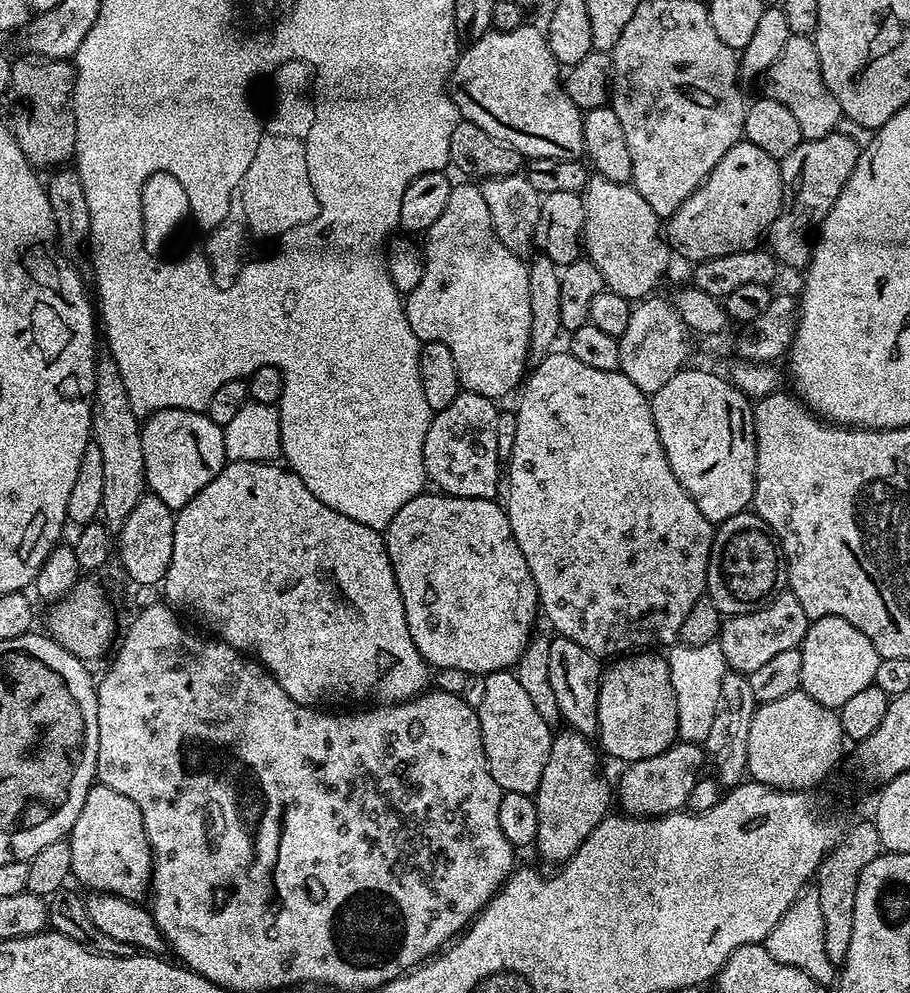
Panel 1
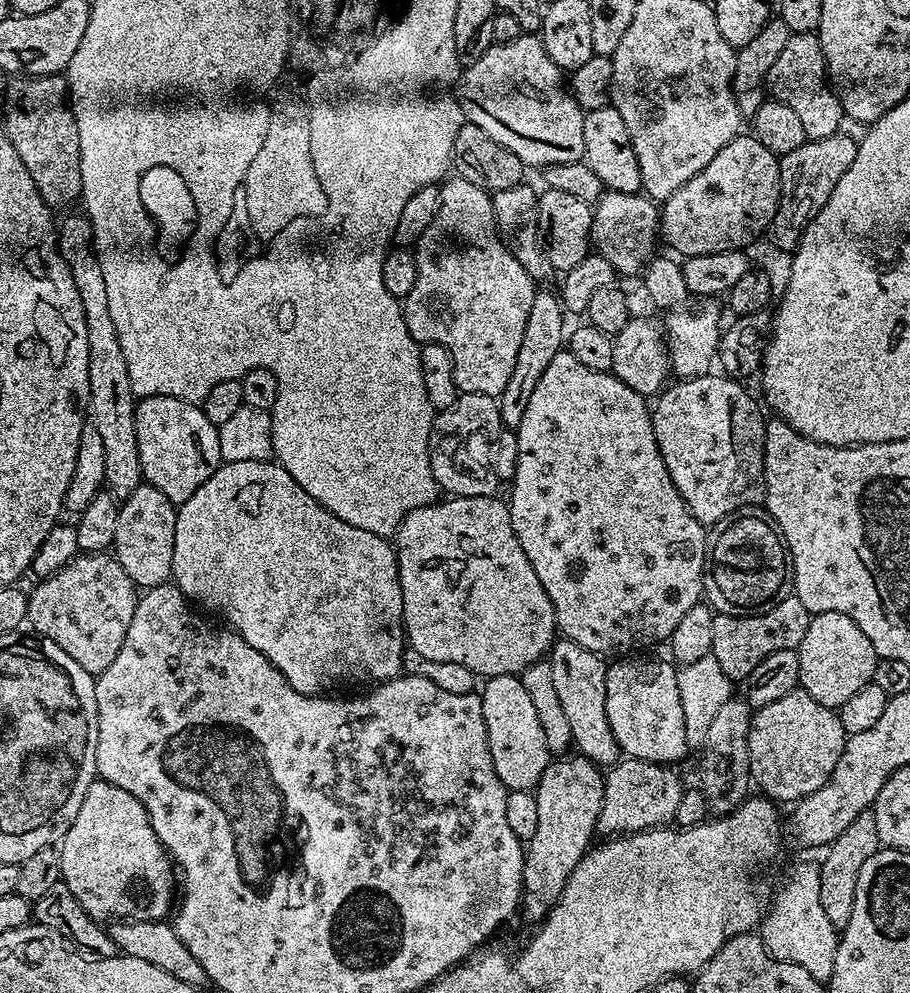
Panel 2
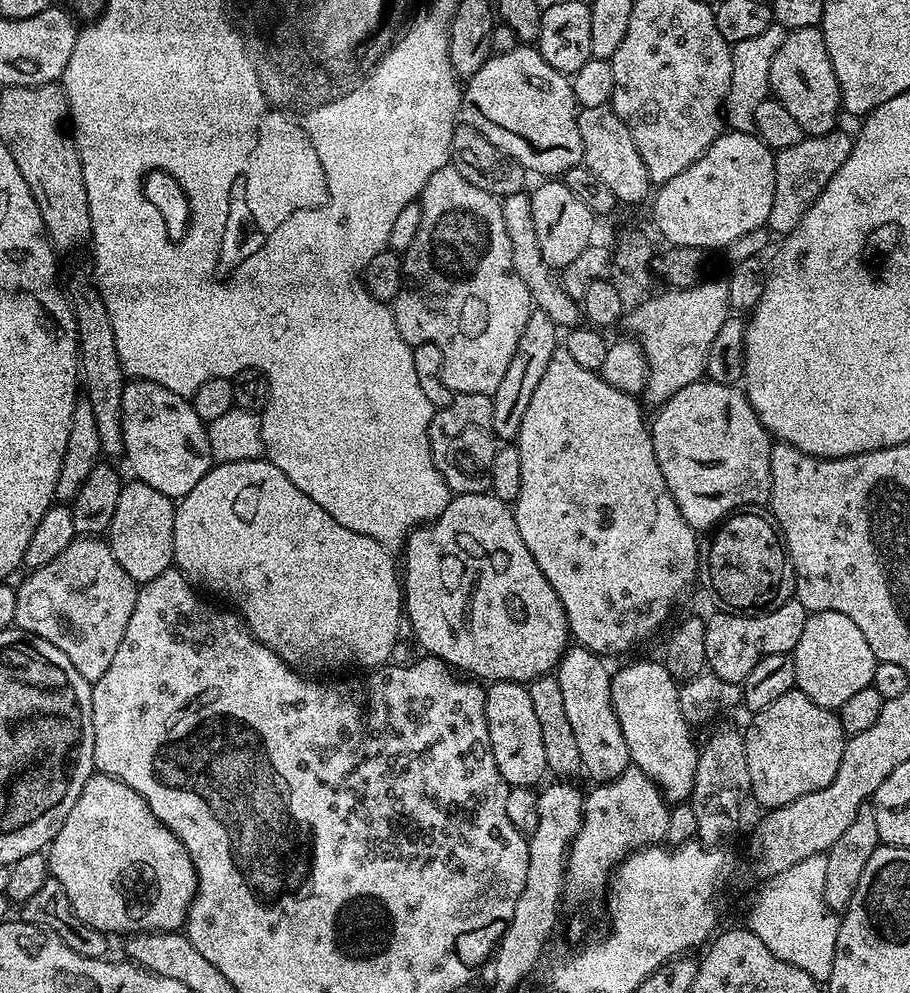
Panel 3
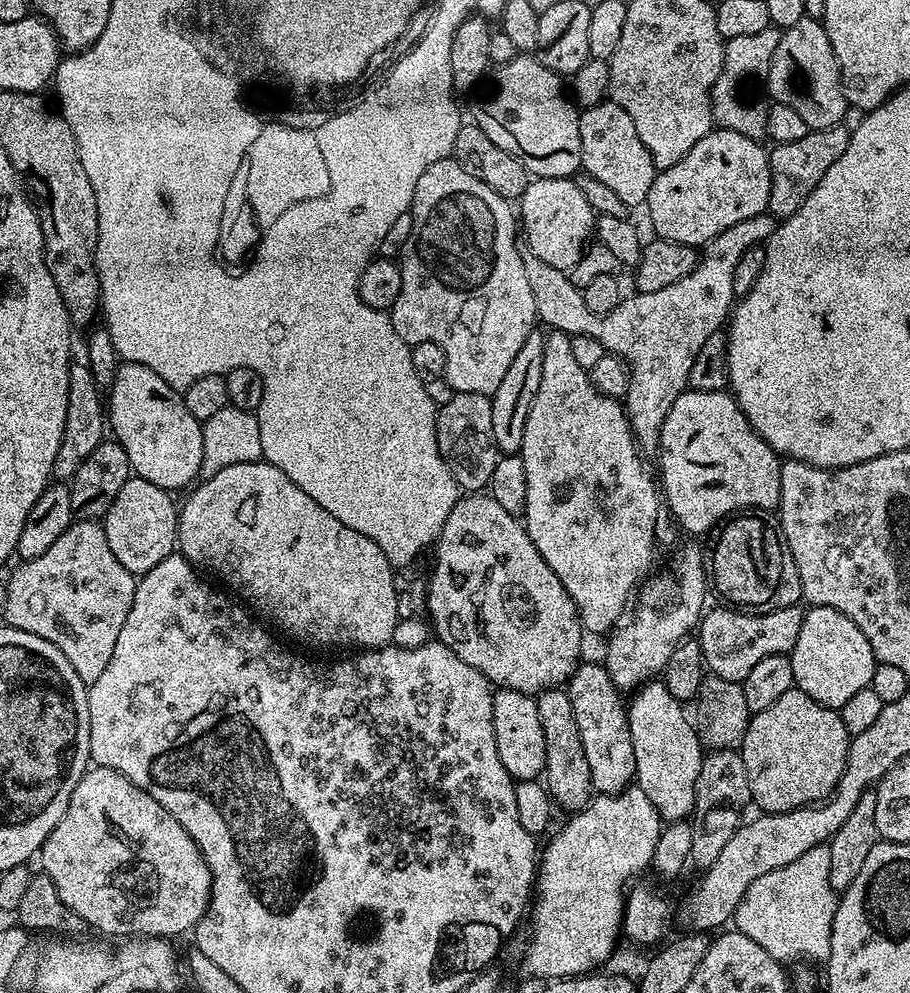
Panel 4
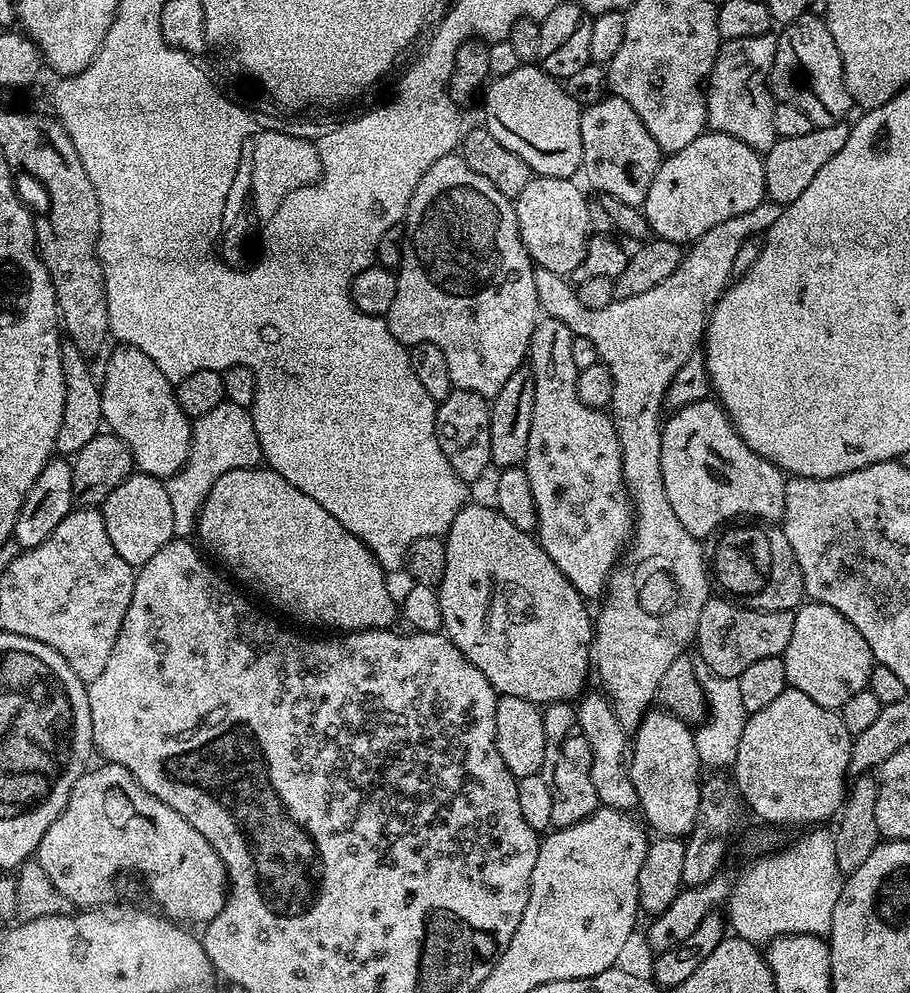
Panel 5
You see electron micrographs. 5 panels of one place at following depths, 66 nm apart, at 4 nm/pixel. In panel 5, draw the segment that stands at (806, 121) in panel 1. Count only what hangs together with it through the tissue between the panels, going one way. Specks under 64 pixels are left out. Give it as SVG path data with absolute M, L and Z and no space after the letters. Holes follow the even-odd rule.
M803 16L779 31L770 77L773 97L781 104L798 106L815 127L841 123L854 105L846 90L842 58L827 23L818 16Z

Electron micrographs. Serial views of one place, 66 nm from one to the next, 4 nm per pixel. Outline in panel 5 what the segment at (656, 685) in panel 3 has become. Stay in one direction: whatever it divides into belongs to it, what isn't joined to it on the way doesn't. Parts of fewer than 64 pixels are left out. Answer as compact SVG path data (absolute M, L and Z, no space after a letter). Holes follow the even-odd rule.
M650 710L644 715L644 721L636 728L632 740L632 781L634 790L640 799L639 811L644 811L643 819L653 833L660 836L687 837L696 826L700 813L700 788L702 783L702 765L696 749L693 729L683 720L679 720L667 710Z

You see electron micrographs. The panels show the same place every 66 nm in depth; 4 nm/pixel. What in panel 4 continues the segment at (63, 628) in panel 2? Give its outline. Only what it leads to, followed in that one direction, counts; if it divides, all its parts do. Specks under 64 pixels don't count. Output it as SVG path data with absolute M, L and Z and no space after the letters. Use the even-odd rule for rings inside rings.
M76 520L42 554L39 558L20 562L12 570L12 577L7 582L6 610L2 613L2 620L9 628L26 630L26 634L38 634L38 638L46 638L74 666L74 674L82 678L86 685L98 682L106 665L114 655L114 646L118 646L118 633L126 623L126 614L130 614L130 606L134 602L134 590L136 589L137 577L132 575L118 558L114 558L110 550L110 542L106 542L103 523L94 520Z

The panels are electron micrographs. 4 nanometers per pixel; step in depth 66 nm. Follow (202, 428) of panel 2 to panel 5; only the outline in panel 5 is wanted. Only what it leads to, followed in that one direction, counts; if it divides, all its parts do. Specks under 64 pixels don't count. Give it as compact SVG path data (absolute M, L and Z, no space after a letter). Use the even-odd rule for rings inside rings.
M116 346L116 349L112 352L112 357L108 360L108 365L104 368L104 380L102 376L99 385L100 397L102 398L102 414L104 415L103 423L106 425L107 431L111 432L112 435L117 436L118 438L122 438L122 442L126 442L126 446L132 455L133 465L135 465L139 471L146 473L147 476L167 478L174 475L176 472L180 472L184 463L188 461L188 455L190 454L193 421L182 410L182 406L178 406L178 402L176 401L176 389L173 381L168 380L166 374L162 374L162 370L158 370L158 366L154 366L154 362L150 362L150 358L146 358L146 354L142 354L142 350L127 346Z

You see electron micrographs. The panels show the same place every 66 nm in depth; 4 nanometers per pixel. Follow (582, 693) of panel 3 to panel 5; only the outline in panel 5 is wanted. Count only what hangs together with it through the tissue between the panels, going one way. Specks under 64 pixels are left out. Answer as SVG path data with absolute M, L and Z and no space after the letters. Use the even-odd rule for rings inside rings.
M585 691L575 705L578 722L582 726L584 737L590 742L592 751L590 779L594 781L594 790L603 807L631 813L640 802L632 781L632 740L629 732L618 722L612 709L612 701L603 691L595 691Z

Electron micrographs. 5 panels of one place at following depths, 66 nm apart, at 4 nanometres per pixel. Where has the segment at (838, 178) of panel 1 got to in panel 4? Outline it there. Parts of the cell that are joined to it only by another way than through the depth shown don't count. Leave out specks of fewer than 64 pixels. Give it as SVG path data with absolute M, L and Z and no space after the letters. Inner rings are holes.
M843 126L834 128L818 128L810 130L806 138L798 138L798 142L786 142L775 145L769 151L770 162L770 202L768 212L777 218L792 216L806 202L806 198L822 182L822 174L842 158L848 145L849 129Z

